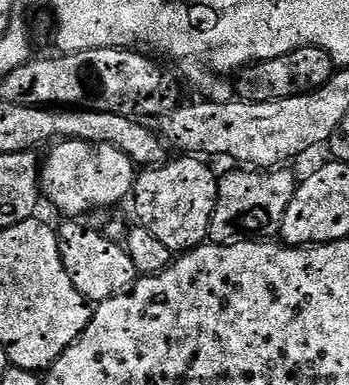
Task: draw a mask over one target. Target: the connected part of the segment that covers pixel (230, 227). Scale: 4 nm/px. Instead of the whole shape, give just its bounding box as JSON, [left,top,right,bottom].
[209,168,296,244]

